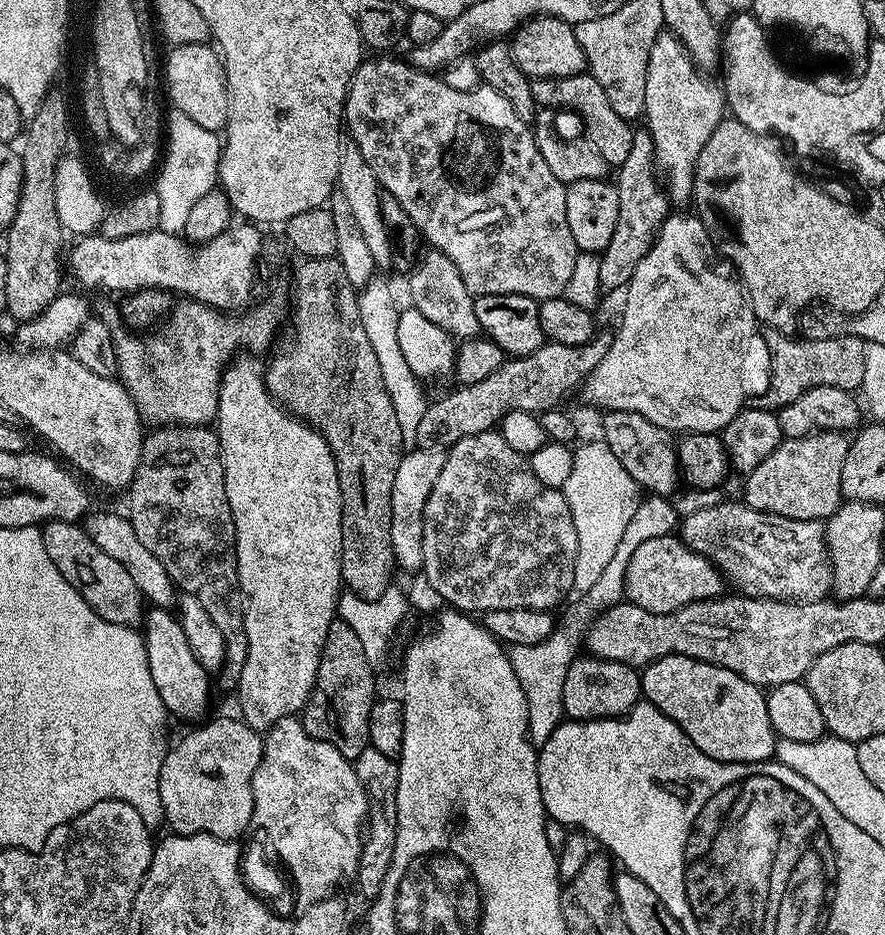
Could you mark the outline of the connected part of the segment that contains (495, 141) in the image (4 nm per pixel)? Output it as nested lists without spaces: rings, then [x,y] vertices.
[[[380,54],[371,60],[365,58],[360,61],[358,70],[350,82],[348,97],[344,103],[344,122],[346,132],[350,135],[351,143],[362,150],[362,158],[370,162],[370,170],[380,180],[381,189],[387,195],[398,198],[402,210],[410,214],[416,224],[416,229],[425,241],[428,240],[435,251],[446,254],[454,266],[458,266],[458,274],[462,274],[462,282],[466,282],[466,290],[470,290],[473,298],[486,294],[522,294],[536,301],[549,300],[564,295],[566,282],[570,282],[570,274],[574,271],[574,262],[578,249],[574,242],[574,234],[570,234],[570,222],[566,222],[566,194],[567,187],[558,178],[554,178],[550,166],[546,166],[546,158],[538,154],[536,137],[529,121],[525,117],[514,114],[514,106],[498,94],[498,90],[487,86],[477,86],[469,92],[454,90],[454,86],[446,86],[446,82],[439,75],[423,72],[420,68],[413,68],[407,59],[391,60],[391,55]]]

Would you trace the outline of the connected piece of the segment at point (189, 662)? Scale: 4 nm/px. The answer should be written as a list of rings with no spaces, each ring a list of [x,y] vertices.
[[[149,607],[144,613],[142,635],[146,658],[150,662],[150,678],[154,678],[154,686],[158,690],[158,698],[162,698],[164,709],[173,717],[181,716],[184,720],[199,721],[207,717],[208,699],[212,696],[212,684],[208,681],[211,680],[210,673],[194,656],[179,619],[167,608]]]

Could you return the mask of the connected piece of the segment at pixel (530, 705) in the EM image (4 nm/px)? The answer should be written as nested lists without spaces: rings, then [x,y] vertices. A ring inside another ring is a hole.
[[[647,495],[641,499],[632,514],[622,539],[607,567],[602,571],[599,579],[586,592],[581,593],[574,602],[570,603],[562,612],[552,635],[538,644],[522,646],[511,645],[507,649],[510,666],[514,666],[514,674],[518,674],[518,686],[522,686],[522,694],[526,694],[526,710],[528,711],[528,736],[533,744],[539,746],[554,734],[554,730],[565,719],[562,706],[562,686],[566,683],[566,673],[576,661],[578,647],[583,645],[592,628],[592,621],[596,620],[603,609],[611,608],[623,601],[626,569],[635,550],[648,542],[651,538],[671,535],[677,527],[679,516],[675,505],[665,496]]]

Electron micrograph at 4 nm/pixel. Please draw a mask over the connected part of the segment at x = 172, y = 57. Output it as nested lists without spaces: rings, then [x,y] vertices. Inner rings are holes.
[[[207,43],[177,44],[171,51],[164,64],[164,80],[168,83],[171,107],[211,132],[227,129],[228,83],[219,51]]]

